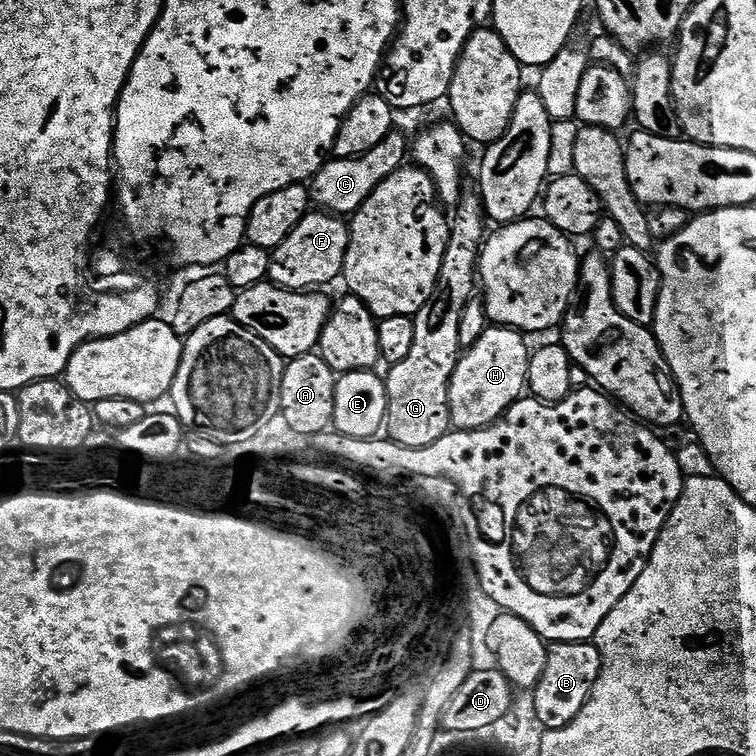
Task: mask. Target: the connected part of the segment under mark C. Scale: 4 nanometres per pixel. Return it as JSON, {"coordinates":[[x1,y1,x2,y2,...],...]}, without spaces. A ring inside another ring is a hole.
{"coordinates":[[393,130,390,134,386,134,386,138,382,138,382,142,378,142,378,146,374,146,374,150,366,150,366,154,345,160,329,159,310,181,311,203,317,209,329,214,335,214,341,218,351,217,353,212,364,205,366,198,374,194,374,190,380,183,390,178,390,174,405,167,409,152,409,137,404,137,400,130]]}

